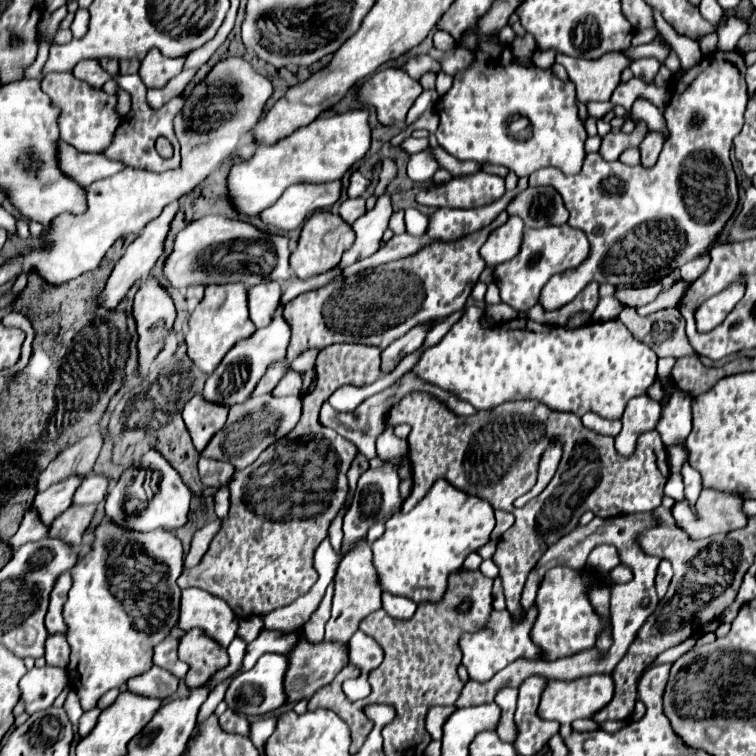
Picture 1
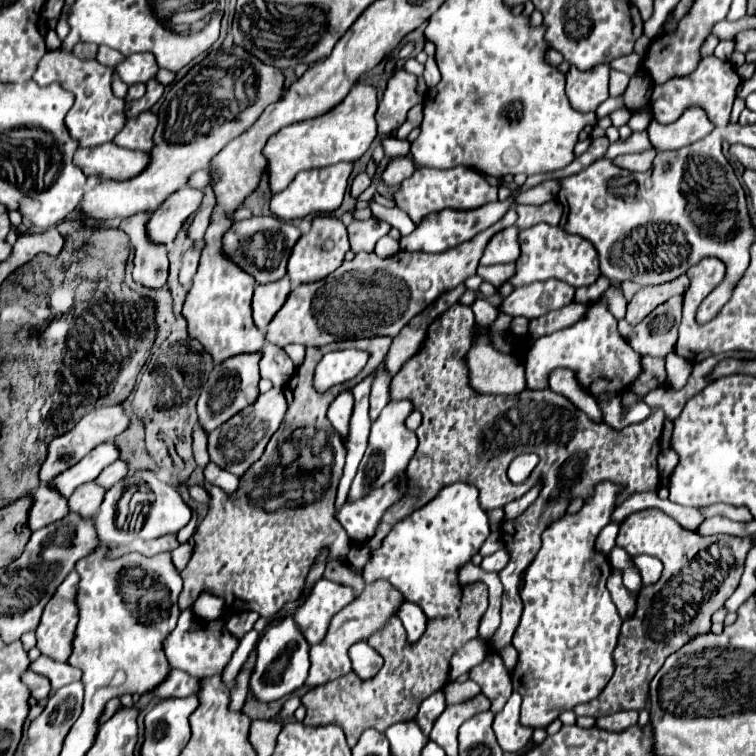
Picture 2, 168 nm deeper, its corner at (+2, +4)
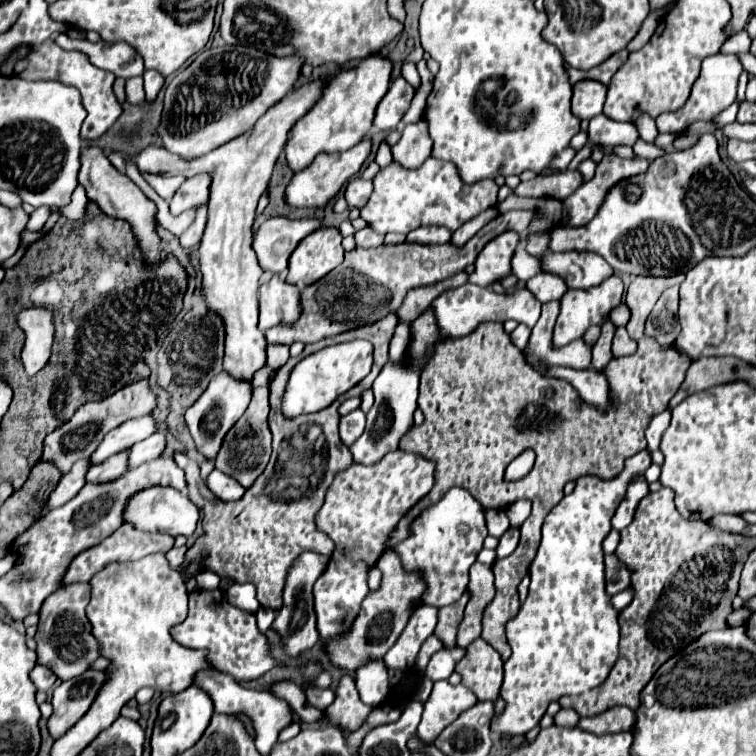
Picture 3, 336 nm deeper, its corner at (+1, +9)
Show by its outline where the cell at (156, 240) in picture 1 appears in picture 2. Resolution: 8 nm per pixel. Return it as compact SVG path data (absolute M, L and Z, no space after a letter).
M182 188L168 196L162 206L150 214L150 224L146 224L146 232L150 232L150 240L160 240L160 244L172 244L184 220L200 206L202 190Z

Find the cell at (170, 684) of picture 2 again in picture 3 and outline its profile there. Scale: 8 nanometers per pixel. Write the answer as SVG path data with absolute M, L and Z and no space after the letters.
M209 669L209 671L201 671L195 677L195 685L199 685L201 689L205 689L213 703L215 703L215 713L223 713L223 715L247 715L253 721L253 729L255 729L255 739L259 743L259 753L267 755L271 751L271 747L275 745L281 729L285 729L287 725L293 723L293 715L291 715L291 707L287 701L275 697L269 691L255 691L255 689L245 689L241 687L235 679L231 679L231 675L221 675L221 671Z

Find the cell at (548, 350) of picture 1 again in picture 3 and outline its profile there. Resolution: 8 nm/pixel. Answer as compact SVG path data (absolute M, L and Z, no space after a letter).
M615 275L593 289L585 289L585 291L583 289L567 289L567 293L561 297L561 311L559 311L554 327L553 343L557 347L563 347L573 339L581 339L583 333L591 325L601 325L609 317L609 309L613 309L615 305L621 303L621 295L623 295L623 283Z

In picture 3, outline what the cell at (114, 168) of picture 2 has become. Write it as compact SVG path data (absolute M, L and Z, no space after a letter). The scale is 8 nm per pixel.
M309 81L307 85L291 91L279 103L269 107L253 129L199 159L183 159L157 145L151 145L139 155L131 157L137 163L139 171L157 175L209 173L213 179L211 197L207 203L209 221L199 247L199 261L207 307L219 313L225 321L227 337L223 371L231 373L231 377L235 379L251 381L255 371L259 371L267 361L267 341L265 335L257 329L257 289L263 269L259 267L255 251L251 247L251 227L255 221L257 201L267 189L273 165L287 141L289 129L309 111L309 107L313 107L313 103L321 95L319 91L323 91L323 85L323 81Z

